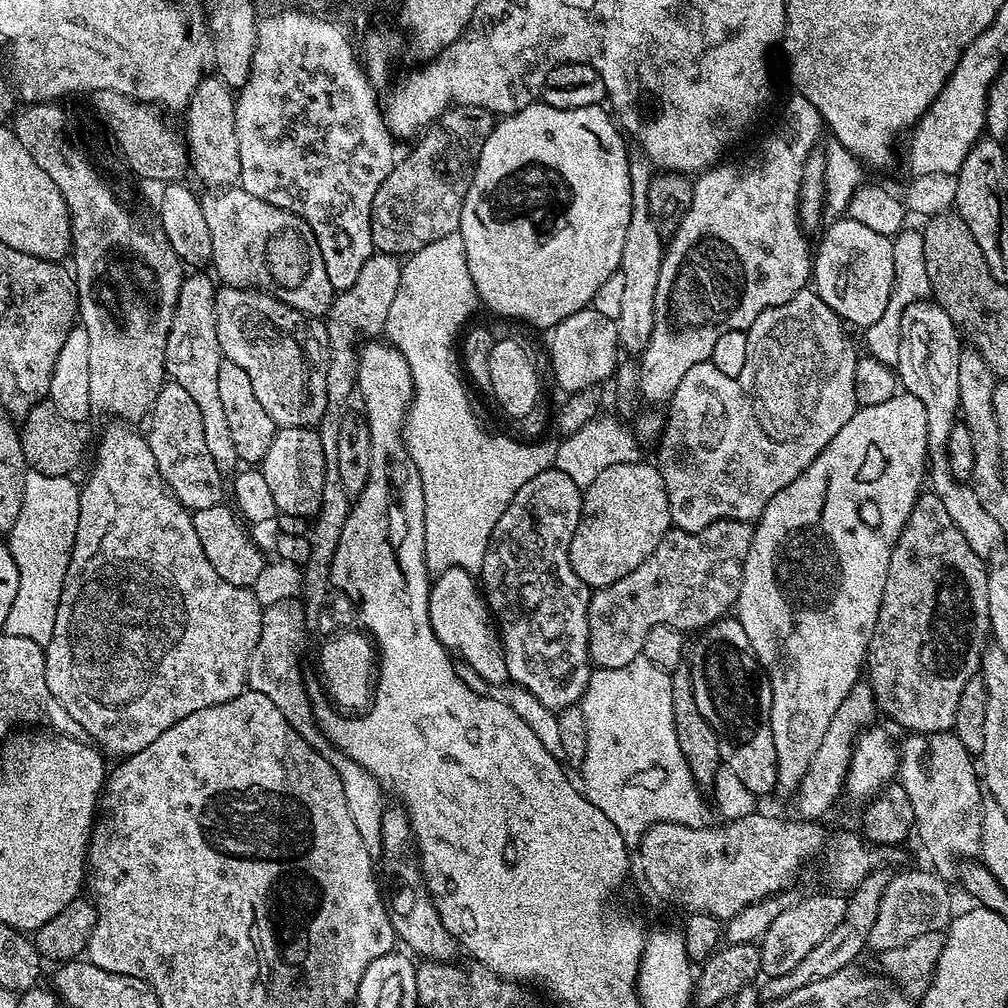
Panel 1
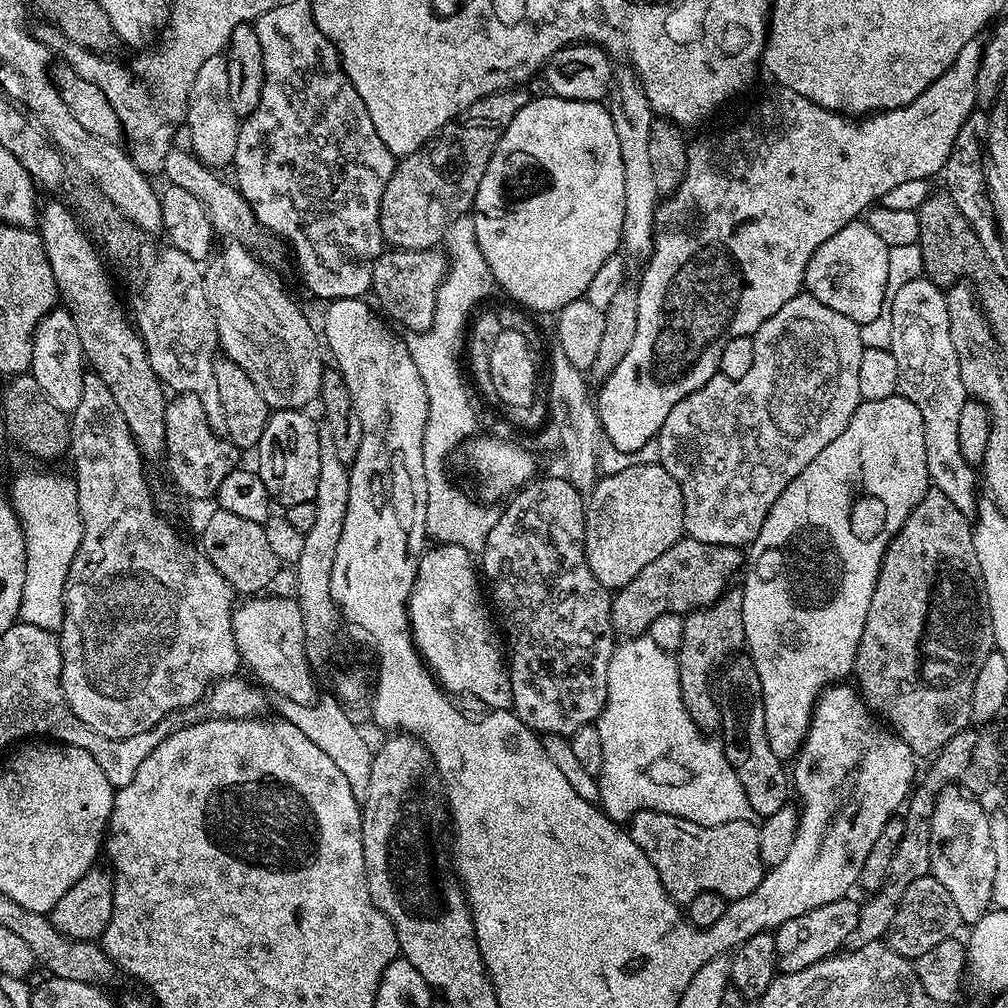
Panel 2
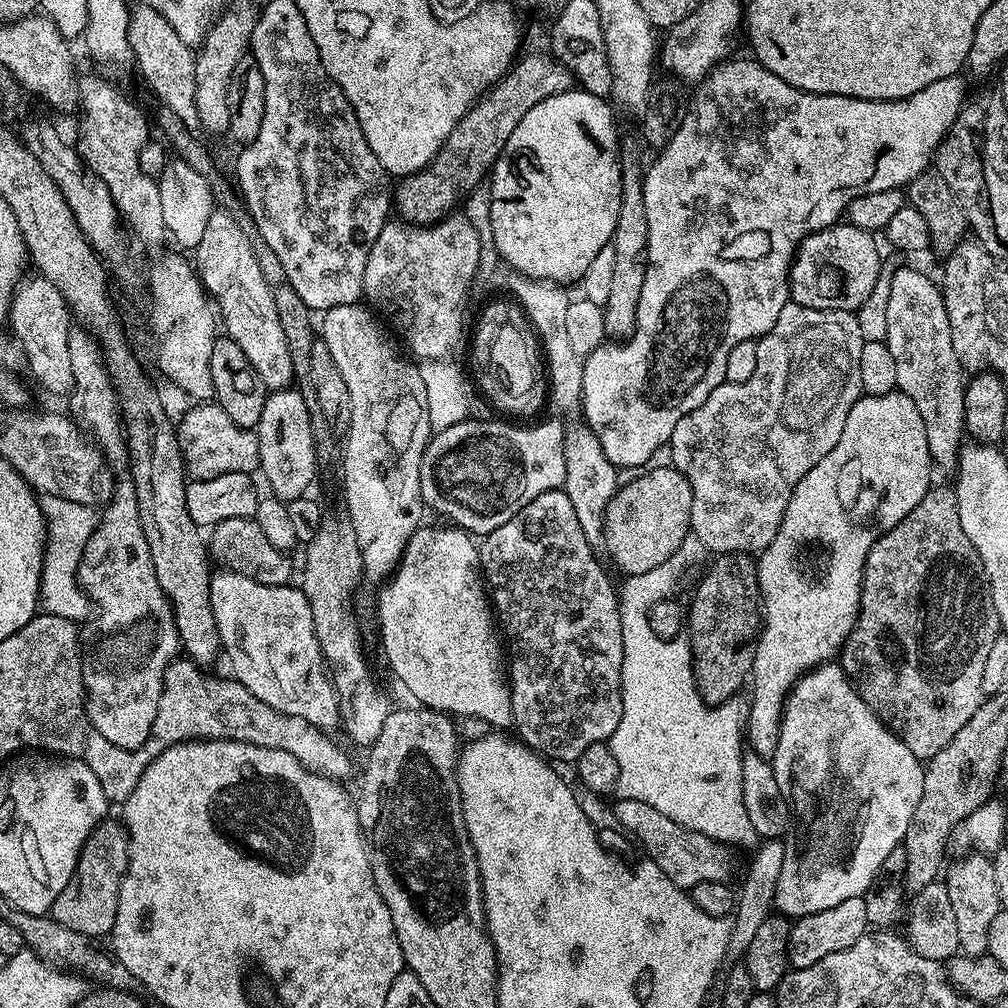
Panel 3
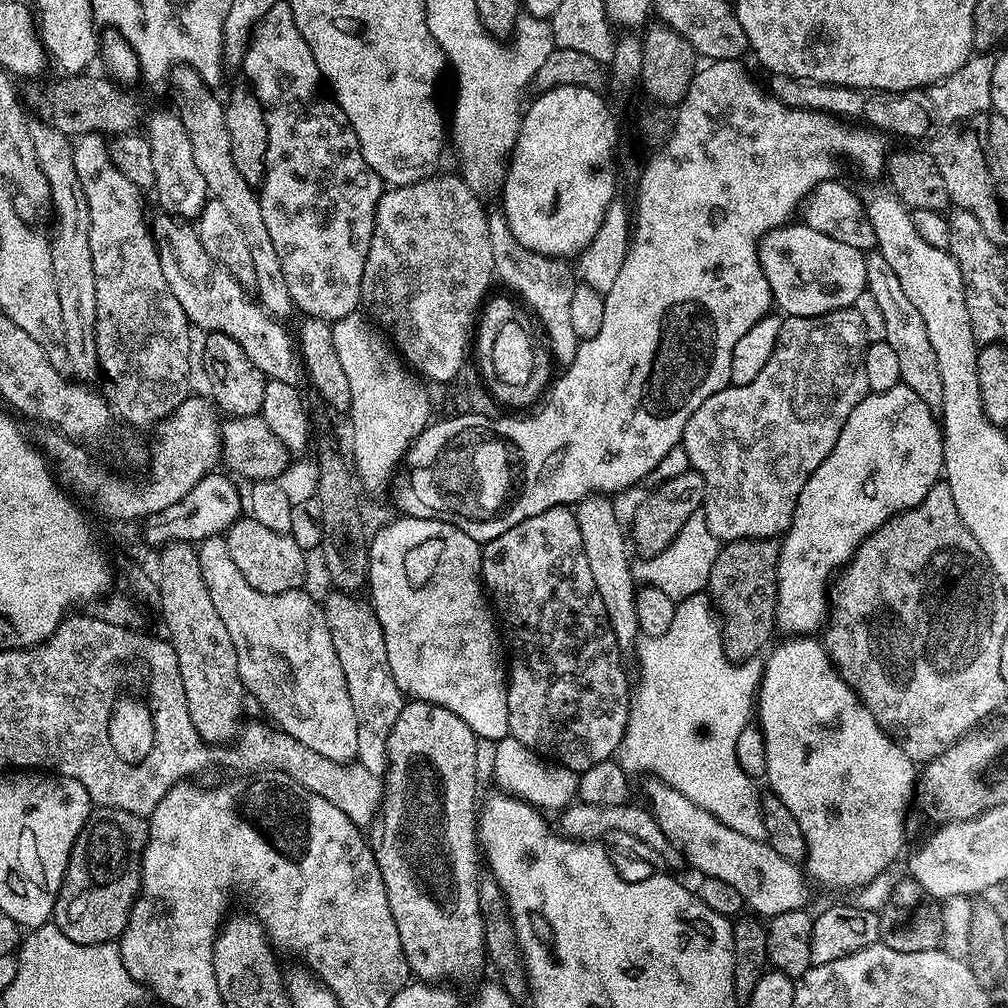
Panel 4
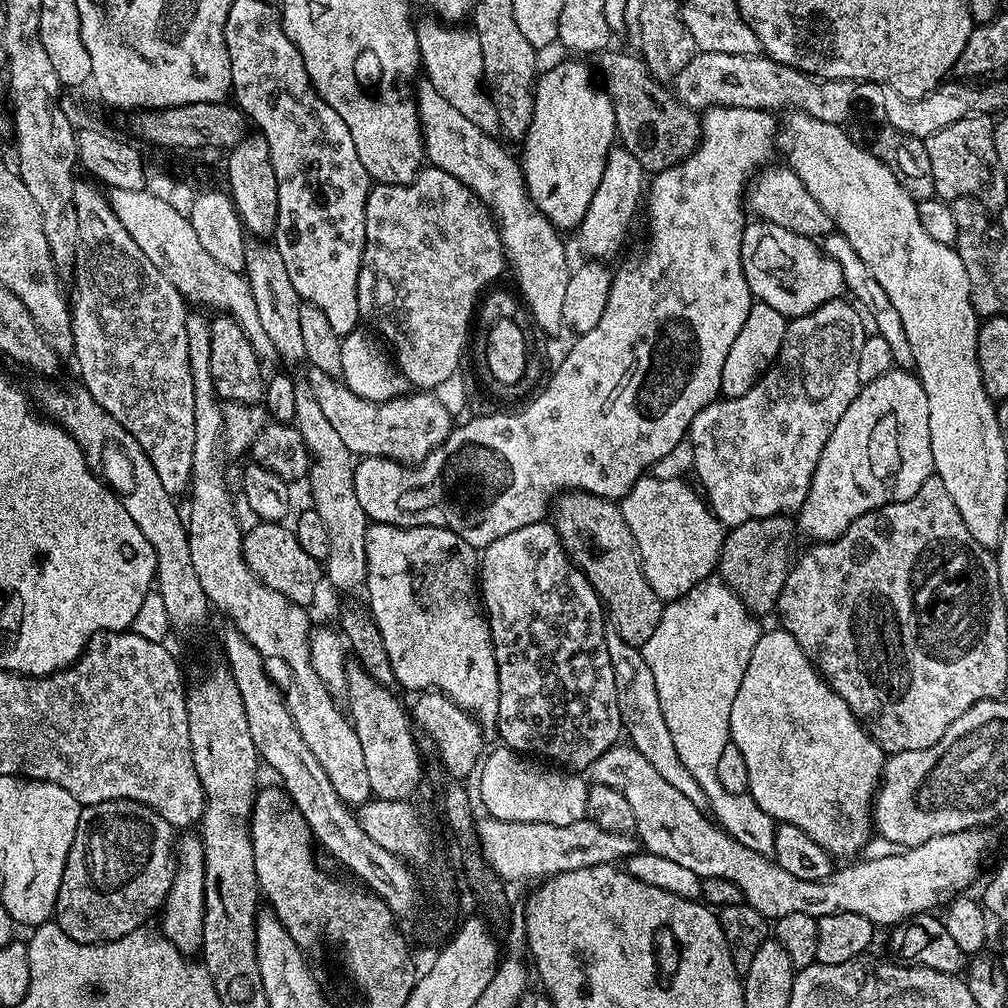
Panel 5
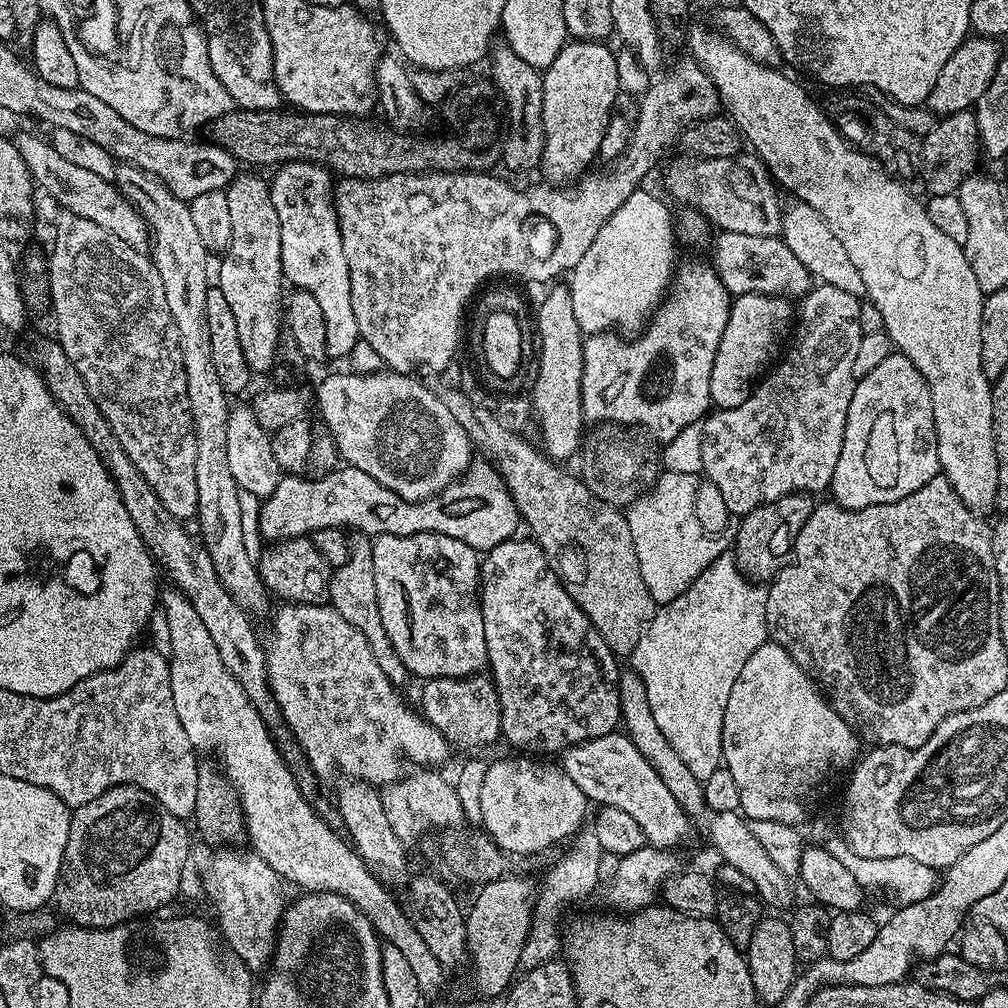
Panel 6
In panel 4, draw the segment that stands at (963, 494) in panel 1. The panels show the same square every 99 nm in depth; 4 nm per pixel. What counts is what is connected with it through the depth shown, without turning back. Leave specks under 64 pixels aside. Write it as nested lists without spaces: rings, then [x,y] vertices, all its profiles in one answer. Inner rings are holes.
[[[878,254],[867,257],[866,288],[877,300],[878,308],[885,319],[885,340],[898,357],[901,381],[906,386],[910,386],[910,390],[914,390],[914,394],[918,394],[918,398],[922,398],[930,406],[939,405],[942,382],[938,374],[938,364],[930,346],[930,338],[926,338],[926,326],[918,310],[914,310],[910,298],[906,298],[894,270],[890,270],[890,266],[886,266],[886,262]]]

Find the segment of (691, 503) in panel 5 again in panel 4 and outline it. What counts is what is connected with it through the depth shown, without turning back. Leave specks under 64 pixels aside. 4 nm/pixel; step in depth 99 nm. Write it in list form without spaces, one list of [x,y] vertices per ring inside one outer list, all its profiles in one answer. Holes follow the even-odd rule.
[[[697,514],[686,518],[686,524],[678,530],[678,534],[664,550],[647,557],[646,562],[652,565],[652,572],[639,573],[639,581],[650,588],[662,590],[677,602],[690,598],[694,594],[704,592],[708,587],[710,566],[714,566],[714,558],[718,558],[722,544],[710,534],[703,515]]]

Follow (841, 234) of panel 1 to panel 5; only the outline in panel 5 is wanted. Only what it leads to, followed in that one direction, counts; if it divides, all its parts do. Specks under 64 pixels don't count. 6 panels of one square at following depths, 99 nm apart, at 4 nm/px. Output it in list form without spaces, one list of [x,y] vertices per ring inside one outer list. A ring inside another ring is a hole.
[[[762,219],[745,223],[740,261],[753,297],[789,318],[810,314],[818,306],[837,299],[846,288],[838,262],[824,255],[813,237],[799,236]]]

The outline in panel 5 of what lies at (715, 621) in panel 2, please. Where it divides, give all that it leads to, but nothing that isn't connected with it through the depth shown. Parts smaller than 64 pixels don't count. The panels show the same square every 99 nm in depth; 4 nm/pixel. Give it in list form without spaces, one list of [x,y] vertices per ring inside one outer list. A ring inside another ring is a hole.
[[[785,514],[742,522],[724,537],[718,565],[719,579],[734,594],[738,594],[748,611],[757,617],[764,618],[768,611],[771,613],[776,607],[793,559],[792,535],[797,535],[797,532],[797,521]]]

